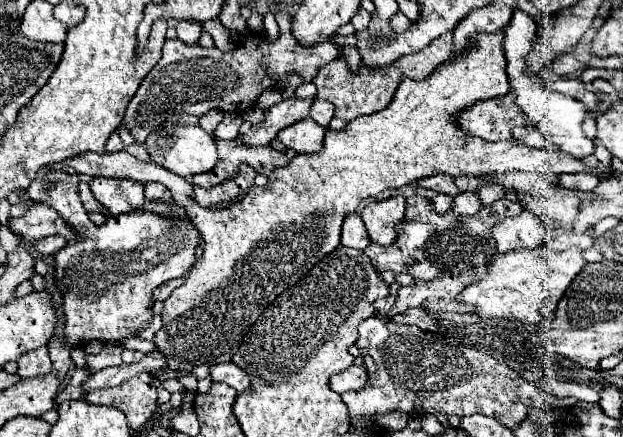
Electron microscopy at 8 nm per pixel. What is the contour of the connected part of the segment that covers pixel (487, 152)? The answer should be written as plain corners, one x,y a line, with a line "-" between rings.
503,30
495,34
479,34
475,48
467,50
457,62
441,64
437,70
425,78
425,80
403,80
395,92
395,98
391,104
377,114
359,116
343,130
331,132
327,130
323,148
315,154
297,154
285,168
275,170
269,176
269,184
259,188
253,186
249,194
245,194
239,202
233,202
227,208
201,208
195,202
191,202
193,186
189,180
167,172
165,168
157,166
155,162
141,162
135,156
131,156
127,150
113,152
113,154
97,154
97,152
83,152
67,160
71,168
75,168
79,174
87,176
105,176
105,178
131,178
141,184
147,182
161,182
165,184
175,204
185,206
189,212
191,222
199,230
205,254
201,260
197,260
187,278
185,284
179,286
171,298
165,300
163,306
163,328
155,332
155,346
165,356
167,366
161,374
161,380
169,378
183,378
193,372
195,366
213,366
221,362
231,362
235,356
235,350
239,350
239,344
243,336
249,332
249,328
257,322
259,314
289,286
297,284
309,270
319,262
325,254
335,250
339,246
339,234
345,214
351,214
357,210
359,202
365,198
373,198
375,194
387,190
387,188
401,188
405,184
411,184
419,178
431,176
431,174
449,174
449,176
461,176
461,174
489,174
489,172
507,172
507,170
525,170
525,172
537,172
545,174
561,174
561,172
587,172
593,176
597,174
597,168
587,166
583,160
563,152
563,150
551,150
551,148
529,148
521,142
487,142
477,136
463,134
455,126
455,114
459,110
487,98
503,96
509,92
509,82
505,74
505,54
503,54

